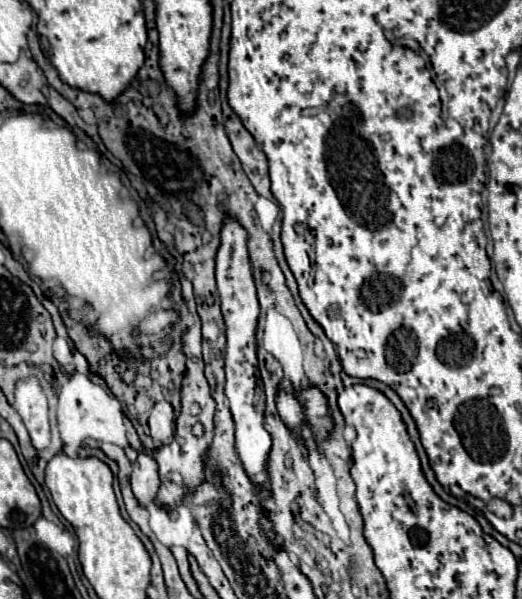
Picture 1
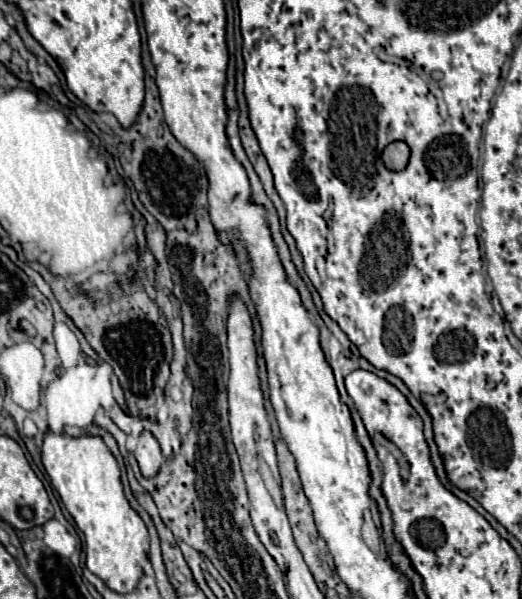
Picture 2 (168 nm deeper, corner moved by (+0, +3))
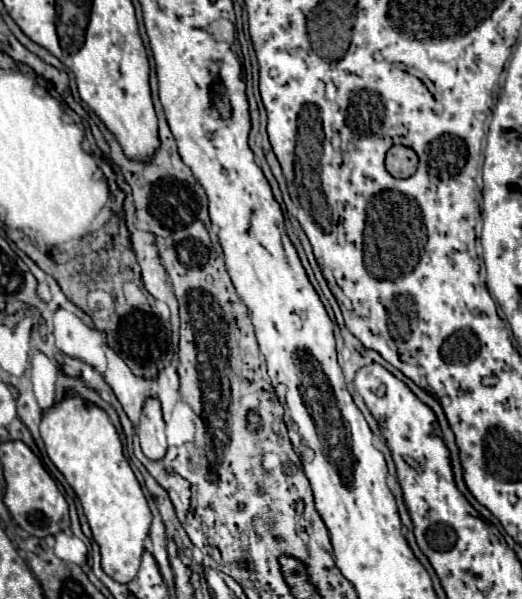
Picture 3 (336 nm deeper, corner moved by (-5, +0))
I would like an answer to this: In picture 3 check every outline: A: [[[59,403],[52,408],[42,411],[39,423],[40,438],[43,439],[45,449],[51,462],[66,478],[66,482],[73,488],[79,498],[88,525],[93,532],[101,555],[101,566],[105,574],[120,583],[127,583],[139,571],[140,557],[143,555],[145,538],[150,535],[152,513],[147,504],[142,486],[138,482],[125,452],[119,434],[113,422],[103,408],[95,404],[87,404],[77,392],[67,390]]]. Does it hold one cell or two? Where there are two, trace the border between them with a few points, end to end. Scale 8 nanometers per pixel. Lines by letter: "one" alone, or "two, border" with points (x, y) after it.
A: one

